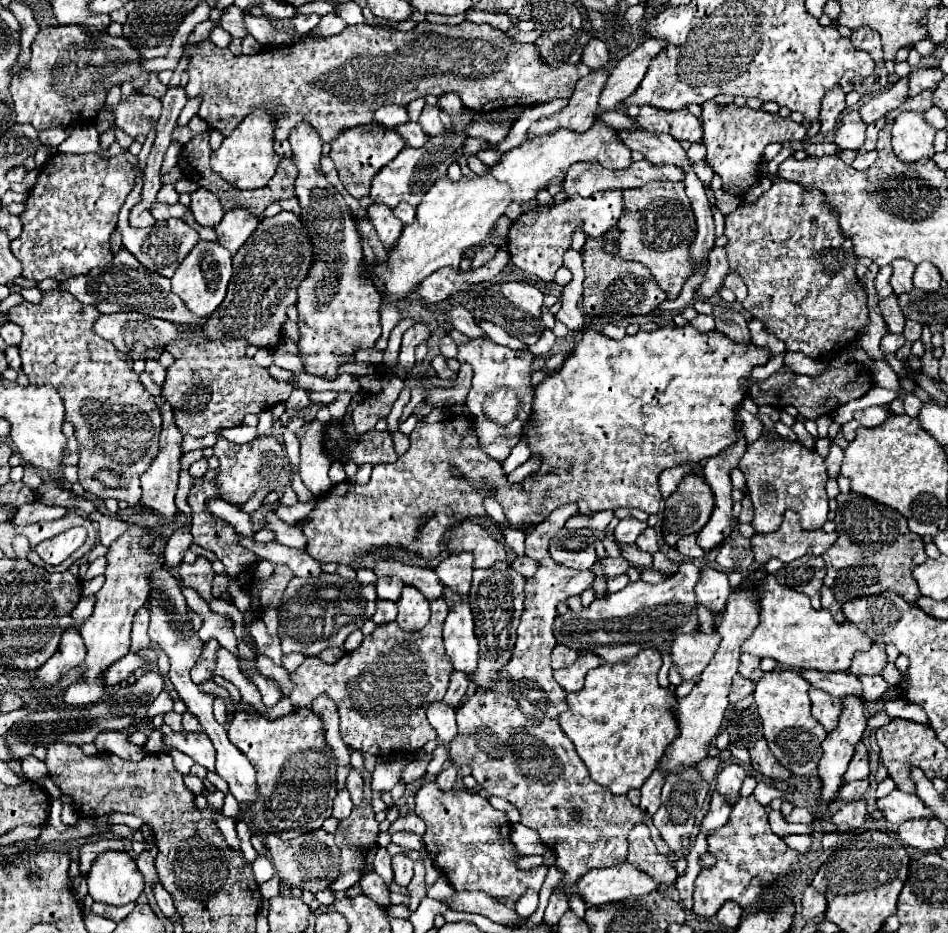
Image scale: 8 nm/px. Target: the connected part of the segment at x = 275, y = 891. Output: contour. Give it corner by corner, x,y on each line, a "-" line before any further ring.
272,876
268,882
260,884
260,894
262,894
264,900
270,900
270,898
278,896
280,894
280,880
276,876

